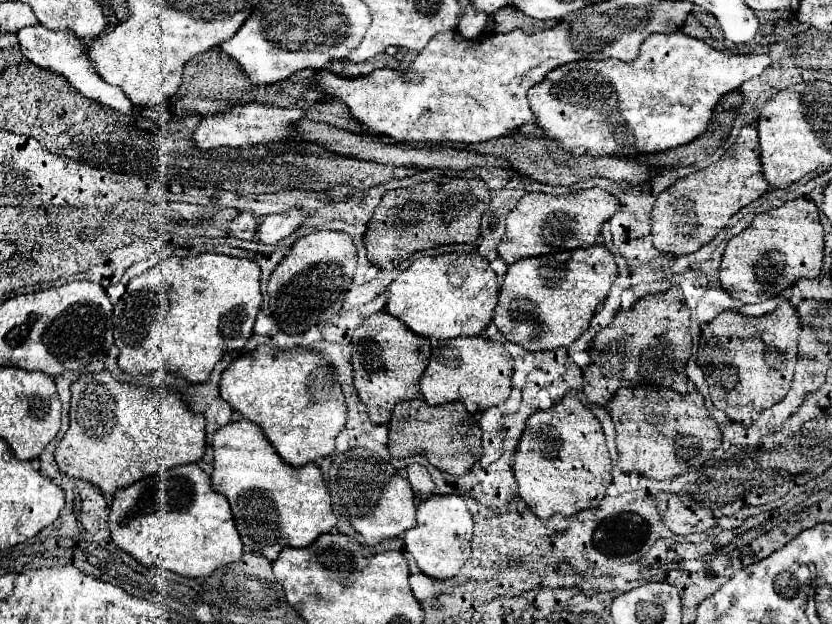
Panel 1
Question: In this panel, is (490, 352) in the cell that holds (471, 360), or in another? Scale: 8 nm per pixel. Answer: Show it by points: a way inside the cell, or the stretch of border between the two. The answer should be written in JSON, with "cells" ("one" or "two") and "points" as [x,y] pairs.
{"cells":"one","points":[[481,358]]}

